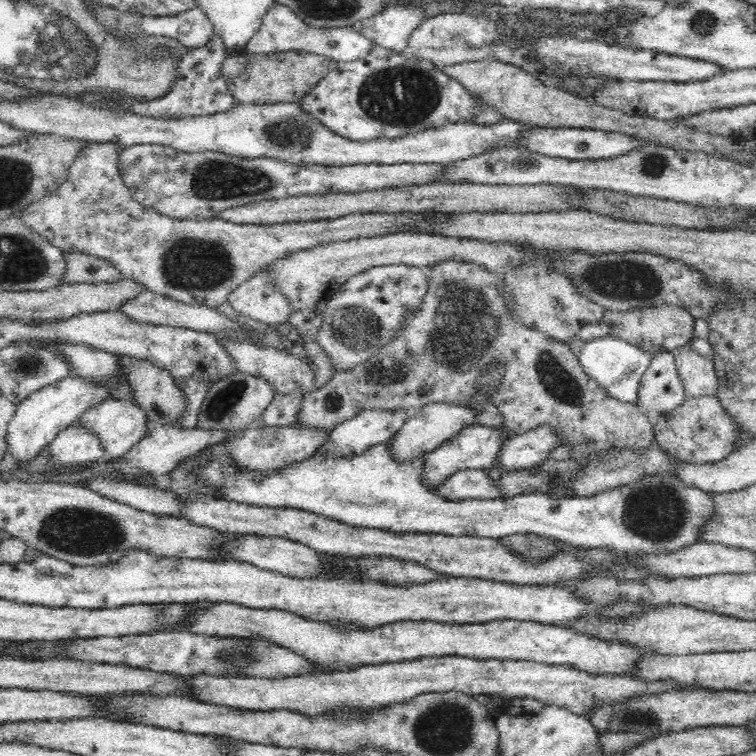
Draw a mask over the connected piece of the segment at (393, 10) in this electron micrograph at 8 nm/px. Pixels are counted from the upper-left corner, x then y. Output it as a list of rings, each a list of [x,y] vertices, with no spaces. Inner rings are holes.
[[[386,7],[379,15],[364,19],[358,26],[362,36],[373,44],[393,51],[404,50],[408,36],[422,22],[420,11],[412,7]]]

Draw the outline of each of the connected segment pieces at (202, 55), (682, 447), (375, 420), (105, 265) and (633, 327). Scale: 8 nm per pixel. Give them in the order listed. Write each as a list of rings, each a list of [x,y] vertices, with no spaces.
[[[218,35],[207,46],[189,49],[176,64],[176,78],[171,90],[164,96],[143,103],[132,103],[131,112],[140,116],[153,116],[163,119],[183,119],[224,112],[238,103],[227,88],[227,82],[220,75],[222,62],[227,50]]]
[[[698,396],[685,398],[685,402],[681,403],[672,411],[662,413],[658,418],[658,422],[653,426],[654,438],[662,444],[671,456],[675,456],[678,460],[688,460],[694,463],[715,463],[719,460],[726,459],[731,452],[738,450],[738,446],[742,444],[742,440],[752,440],[753,436],[743,428],[728,410],[720,403],[717,396]]]
[[[369,409],[333,427],[330,440],[316,453],[356,456],[374,444],[390,441],[413,412],[408,409]]]
[[[63,251],[66,273],[63,283],[108,283],[120,281],[122,273],[110,260],[92,256],[90,252]]]
[[[677,305],[634,308],[628,311],[605,309],[603,313],[603,321],[610,325],[612,337],[619,337],[629,344],[639,346],[652,356],[688,345],[694,338],[695,320],[685,307]]]

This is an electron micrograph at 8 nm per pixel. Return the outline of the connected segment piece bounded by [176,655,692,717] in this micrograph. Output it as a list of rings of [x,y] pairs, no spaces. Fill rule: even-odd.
[[[433,656],[420,657],[412,661],[396,663],[371,664],[360,666],[358,671],[334,671],[332,674],[314,675],[312,678],[292,679],[250,679],[238,677],[234,674],[201,673],[200,676],[179,676],[180,692],[182,697],[193,698],[202,703],[213,704],[218,707],[232,707],[249,711],[269,710],[291,710],[298,713],[318,713],[324,708],[336,708],[337,705],[372,705],[372,707],[389,707],[393,704],[408,702],[411,698],[429,692],[456,691],[470,695],[475,698],[502,694],[505,698],[516,700],[516,698],[530,697],[548,705],[565,708],[578,716],[585,716],[588,708],[601,704],[606,700],[624,700],[628,696],[636,696],[642,692],[666,692],[668,689],[692,689],[684,688],[680,683],[658,682],[644,683],[638,679],[629,678],[628,675],[604,675],[592,674],[571,664],[546,664],[534,662],[533,660],[500,660],[500,659],[475,659],[465,656]]]

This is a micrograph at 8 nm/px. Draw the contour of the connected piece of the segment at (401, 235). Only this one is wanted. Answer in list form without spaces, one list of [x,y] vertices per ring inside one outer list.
[[[408,231],[390,233],[376,237],[356,237],[352,240],[320,242],[310,248],[300,248],[285,256],[272,260],[272,264],[259,270],[260,275],[269,276],[269,283],[277,288],[277,292],[285,297],[291,312],[288,324],[294,329],[295,340],[299,351],[307,360],[315,364],[315,386],[326,384],[334,374],[331,356],[324,352],[320,343],[320,330],[323,320],[328,314],[328,302],[340,287],[355,276],[370,268],[378,266],[405,265],[424,269],[432,268],[438,261],[446,257],[455,257],[456,260],[475,261],[484,265],[492,272],[505,274],[512,261],[520,260],[524,251],[508,246],[492,246],[490,243],[476,242],[476,239],[456,239],[438,235],[414,235]]]

